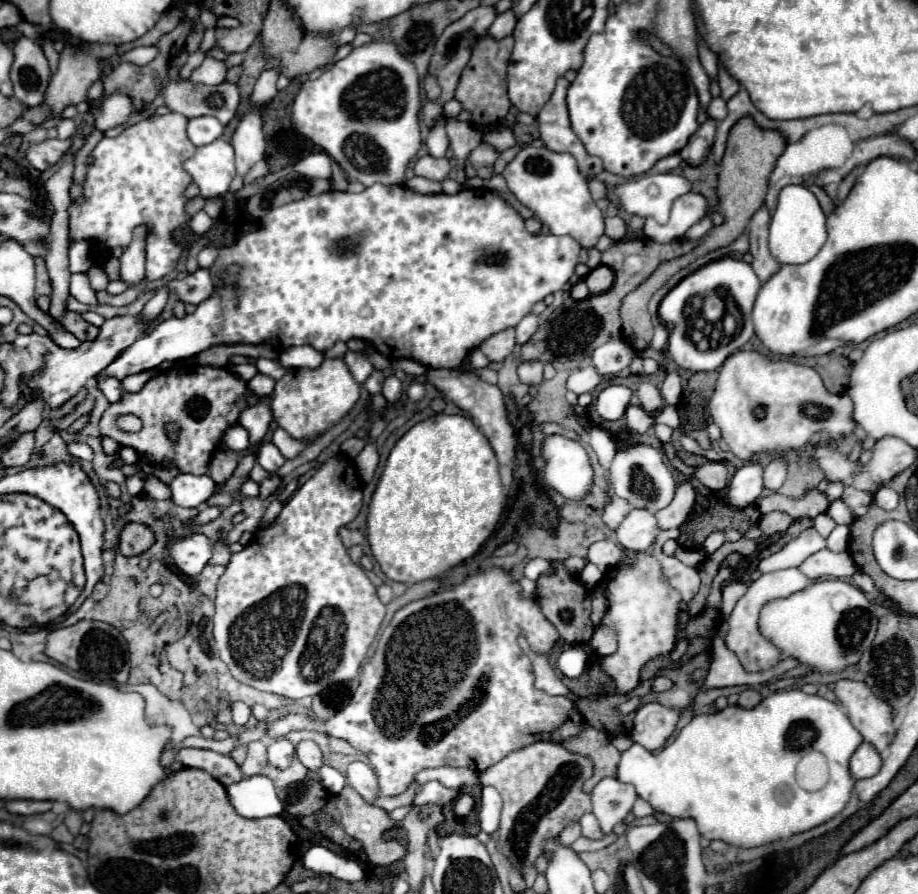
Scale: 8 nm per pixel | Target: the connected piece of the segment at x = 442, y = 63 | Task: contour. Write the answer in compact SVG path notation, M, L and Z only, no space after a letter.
M478 6L476 10L470 10L466 16L462 16L460 20L452 22L444 32L442 36L436 40L436 46L434 46L434 56L430 60L430 66L428 66L428 72L434 74L438 78L438 84L442 86L442 96L438 102L424 102L422 106L422 118L424 118L424 124L426 126L434 126L436 120L442 116L442 104L452 100L454 98L454 90L456 90L456 84L458 84L458 78L460 78L460 72L464 70L468 58L470 58L470 52L472 52L472 46L474 42L478 40L478 36L484 36L488 32L488 28L492 26L496 18L496 8L494 6Z

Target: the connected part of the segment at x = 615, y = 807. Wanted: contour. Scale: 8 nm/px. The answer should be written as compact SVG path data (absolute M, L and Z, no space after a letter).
M602 778L592 790L592 812L596 814L600 828L602 820L622 822L624 816L632 810L636 800L636 792L630 784L622 784L616 778Z

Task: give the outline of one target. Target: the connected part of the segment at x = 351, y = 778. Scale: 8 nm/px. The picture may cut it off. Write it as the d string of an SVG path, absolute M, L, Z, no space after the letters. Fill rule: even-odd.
M352 762L348 766L348 776L346 776L348 784L368 802L374 804L376 798L382 796L380 786L378 786L378 776L374 774L374 770L364 764L364 762Z

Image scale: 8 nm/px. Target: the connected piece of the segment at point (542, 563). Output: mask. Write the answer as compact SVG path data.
M534 558L534 560L530 560L528 564L526 564L526 568L524 568L524 576L526 578L530 578L530 580L536 580L542 572L546 572L550 568L550 564L546 562L546 560L542 560L542 558Z

